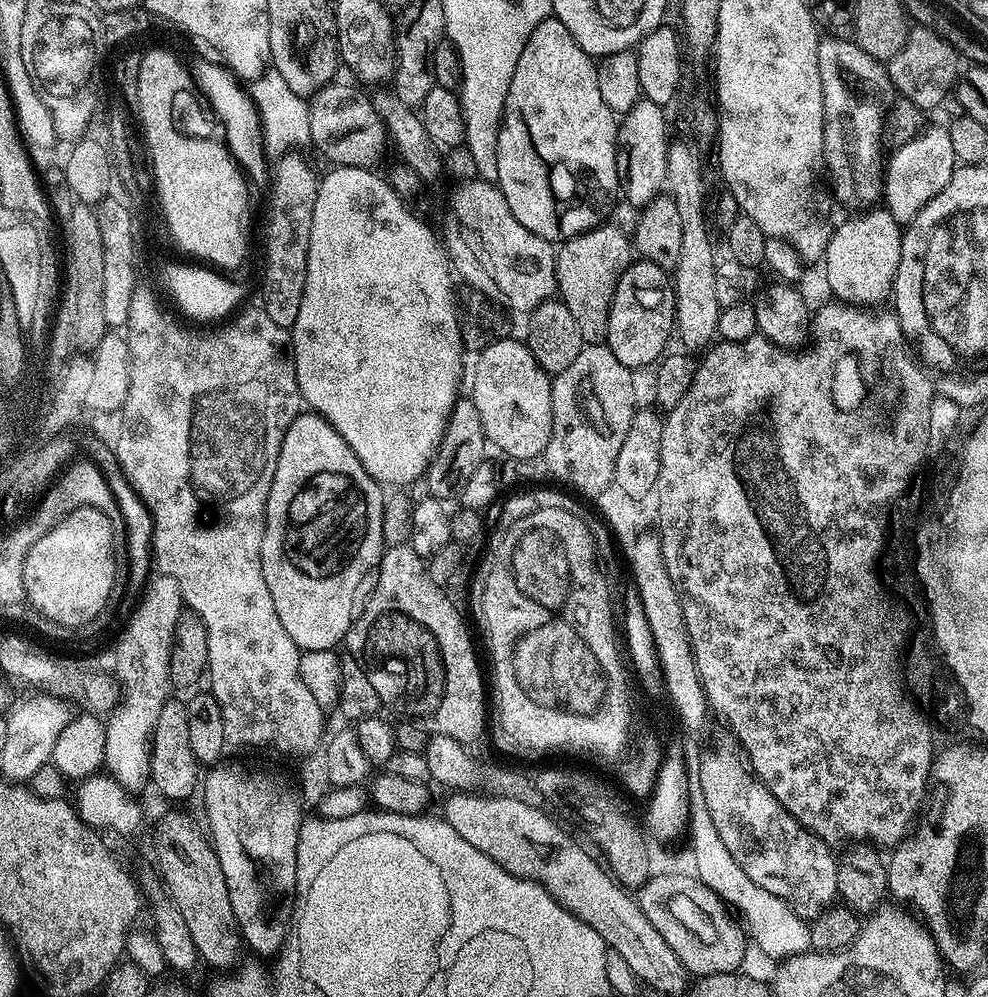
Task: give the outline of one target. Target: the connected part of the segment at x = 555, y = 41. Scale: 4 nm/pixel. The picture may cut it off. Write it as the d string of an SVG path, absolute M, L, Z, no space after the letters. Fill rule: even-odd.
M550 15L538 26L534 26L534 34L526 38L526 46L522 50L522 58L518 58L518 66L514 66L514 78L510 78L510 90L506 94L506 106L504 107L504 117L500 119L500 133L498 134L498 178L495 183L500 189L500 193L506 198L510 210L514 210L514 218L526 226L538 238L551 240L553 242L563 242L582 234L591 228L597 228L605 219L606 213L613 207L614 201L620 192L620 179L618 178L618 166L616 165L616 129L618 127L617 113L606 106L602 98L602 93L598 91L598 74L596 73L597 61L574 42L574 34L562 26L562 22L555 16Z

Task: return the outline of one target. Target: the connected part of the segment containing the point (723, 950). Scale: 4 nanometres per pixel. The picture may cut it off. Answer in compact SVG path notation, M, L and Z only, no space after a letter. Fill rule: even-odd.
M680 876L660 878L648 886L650 888L646 888L642 896L644 910L689 975L704 979L714 974L737 972L743 967L746 934L739 923L732 920L732 914L720 896L704 883L698 886L694 880Z

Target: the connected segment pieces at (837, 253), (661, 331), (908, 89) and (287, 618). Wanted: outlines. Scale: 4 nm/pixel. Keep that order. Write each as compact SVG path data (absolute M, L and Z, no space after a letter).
M872 206L861 216L852 216L835 225L832 237L826 246L822 257L824 264L824 280L828 288L833 292L837 301L846 304L859 304L861 306L876 306L879 300L888 300L892 283L896 281L898 274L898 262L902 254L902 226L895 220L884 206Z
M643 258L637 259L618 278L618 290L614 290L614 298L610 306L610 326L606 346L622 362L622 366L639 370L649 364L655 365L665 355L664 347L668 339L673 339L676 326L676 291L672 289L673 277L665 268Z
M916 26L909 31L902 50L898 50L898 54L886 62L886 67L888 81L903 99L914 102L914 106L921 110L936 110L942 98L956 87L962 72L962 57L951 39L945 39L928 28Z
M304 410L290 422L286 438L282 438L282 450L264 511L260 557L262 578L266 578L270 598L274 598L274 610L278 610L282 627L294 638L301 652L333 650L339 640L341 643L347 637L358 611L356 595L364 579L375 573L386 551L382 538L385 495L385 489L364 469L354 450L326 417Z

